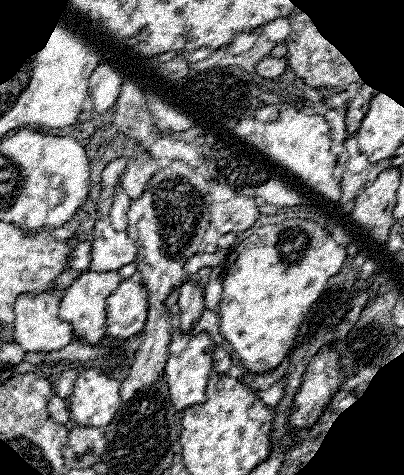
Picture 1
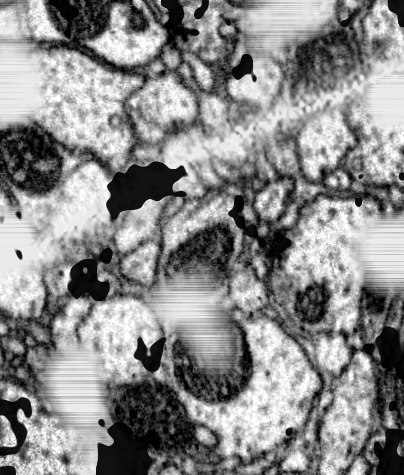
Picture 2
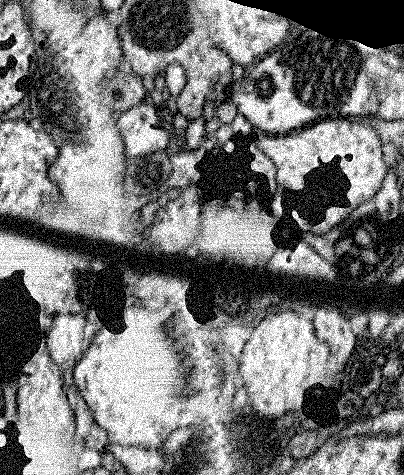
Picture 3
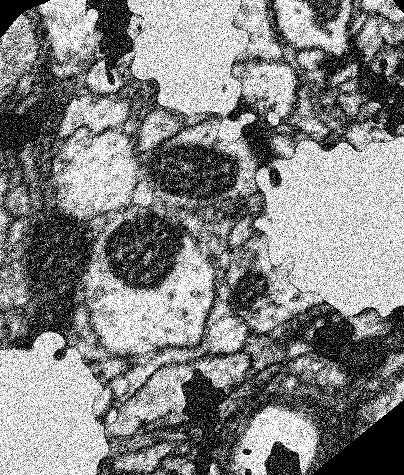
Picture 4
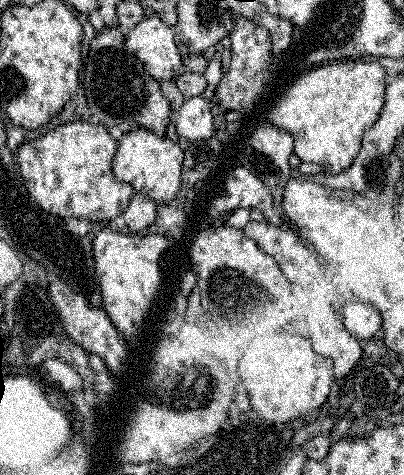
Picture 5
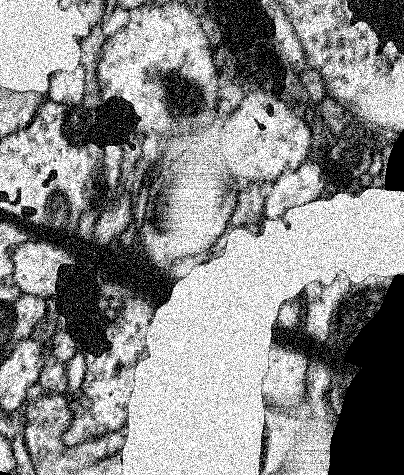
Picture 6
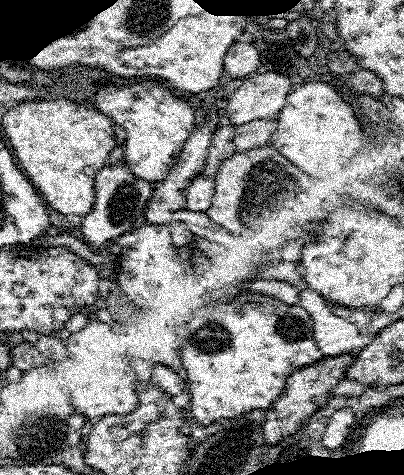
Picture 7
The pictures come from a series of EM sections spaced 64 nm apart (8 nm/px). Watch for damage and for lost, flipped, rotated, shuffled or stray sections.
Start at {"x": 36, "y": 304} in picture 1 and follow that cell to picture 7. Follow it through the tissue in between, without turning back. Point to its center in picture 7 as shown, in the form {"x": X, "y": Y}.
{"x": 122, "y": 199}

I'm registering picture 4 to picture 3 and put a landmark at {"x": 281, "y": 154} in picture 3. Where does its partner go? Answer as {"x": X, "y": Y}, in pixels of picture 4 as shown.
{"x": 260, "y": 42}

